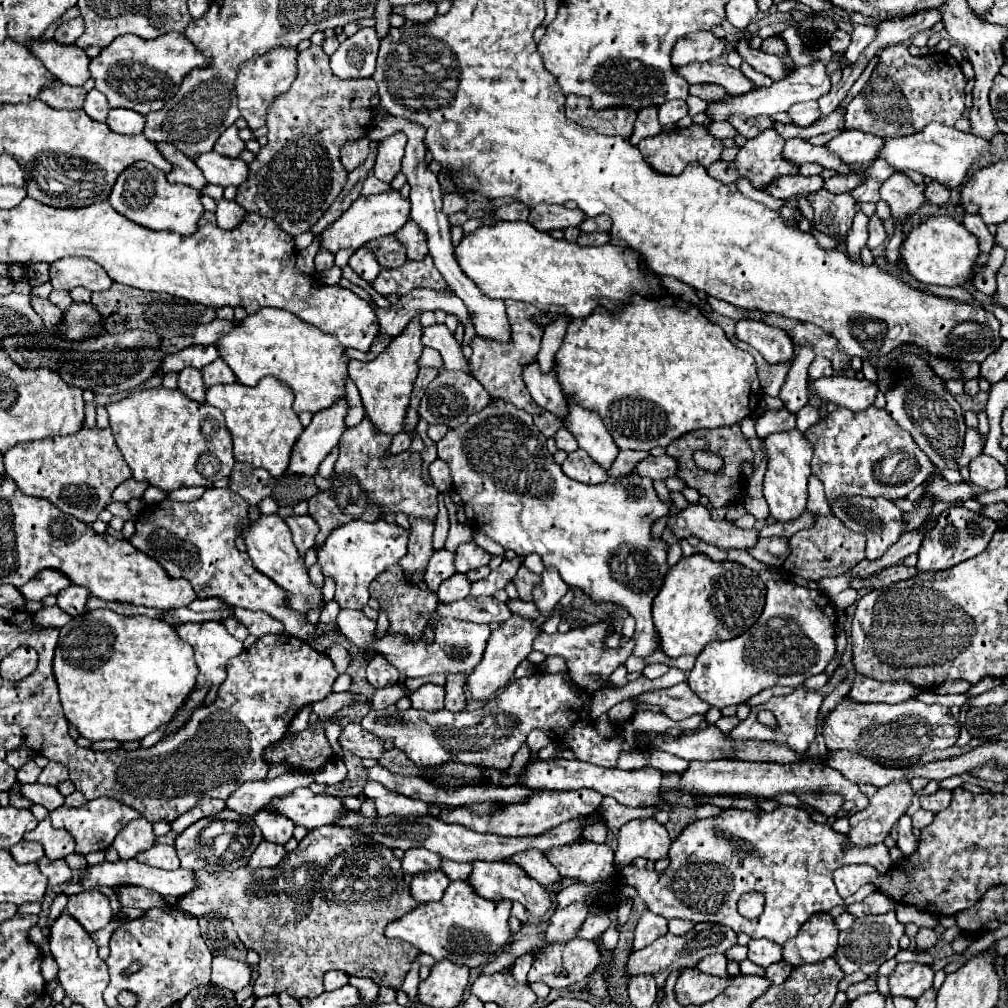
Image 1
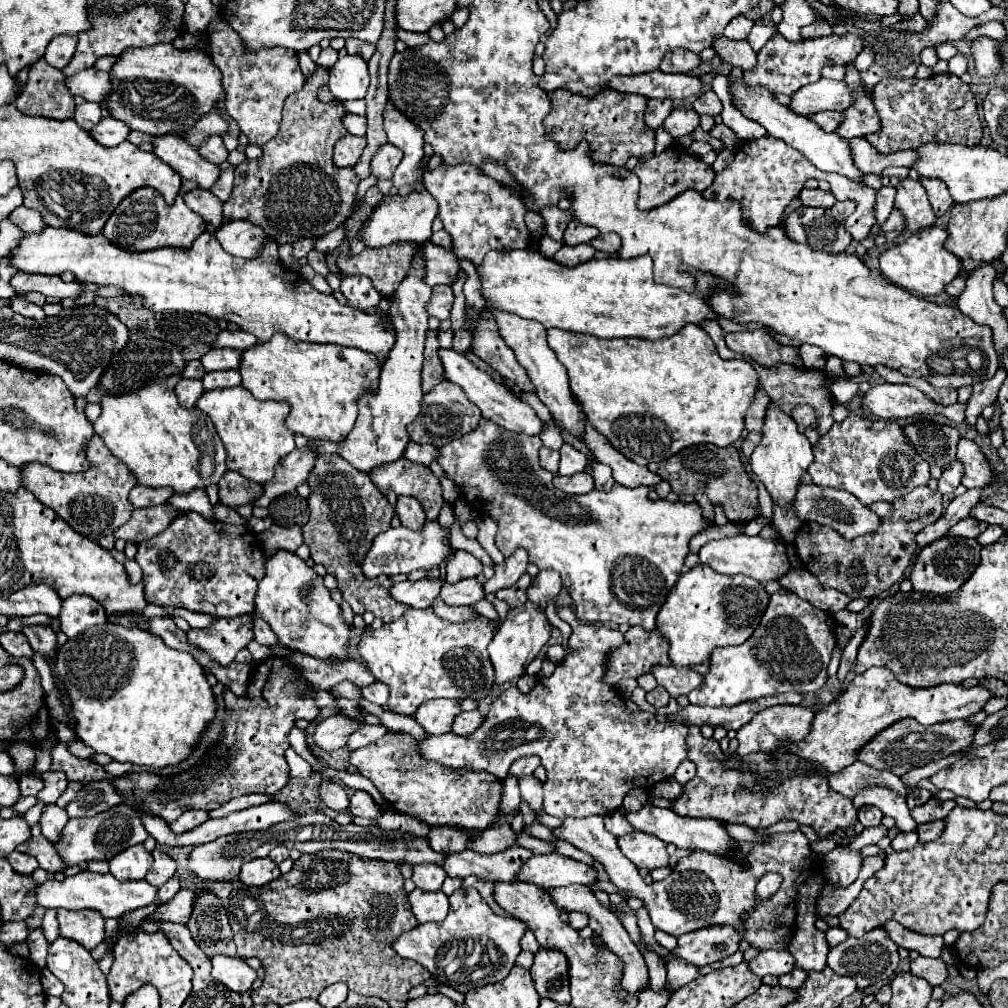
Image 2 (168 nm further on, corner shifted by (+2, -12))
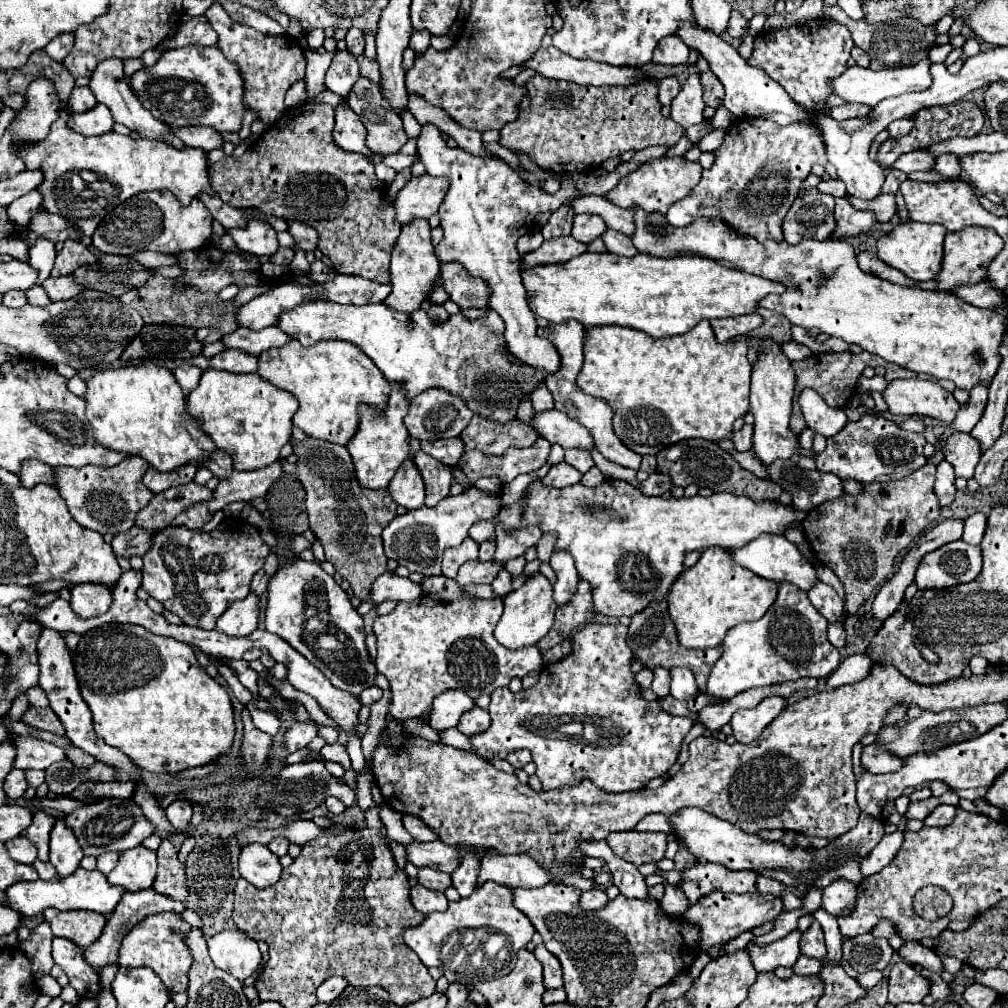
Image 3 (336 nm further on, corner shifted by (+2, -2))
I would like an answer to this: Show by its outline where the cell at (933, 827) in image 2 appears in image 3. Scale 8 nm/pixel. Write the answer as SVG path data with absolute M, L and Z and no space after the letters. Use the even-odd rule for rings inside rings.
M941 804L923 822L925 822L925 826L947 826L953 822L953 818L955 818L955 806Z

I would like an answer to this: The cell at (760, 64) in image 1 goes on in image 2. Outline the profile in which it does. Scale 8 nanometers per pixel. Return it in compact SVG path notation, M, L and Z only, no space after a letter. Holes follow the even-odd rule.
M719 36L719 40L715 40L713 44L713 50L725 62L739 66L743 70L749 70L757 64L757 54L749 46L749 42L733 42L733 40L727 40L725 36Z

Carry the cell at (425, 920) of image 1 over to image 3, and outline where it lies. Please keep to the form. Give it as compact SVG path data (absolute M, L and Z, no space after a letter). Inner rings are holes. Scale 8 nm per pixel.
M485 882L479 888L475 888L475 892L469 898L449 902L449 908L445 912L427 914L427 918L419 926L407 928L403 932L403 940L427 968L437 966L443 970L443 976L449 982L473 986L479 980L479 972L469 970L469 962L467 962L469 954L465 948L463 932L475 930L475 928L487 928L491 932L505 934L509 940L509 948L511 948L511 958L515 956L515 952L519 948L523 948L531 940L531 936L535 932L535 926L529 922L529 918L513 906L511 890L507 886L499 886L495 882Z

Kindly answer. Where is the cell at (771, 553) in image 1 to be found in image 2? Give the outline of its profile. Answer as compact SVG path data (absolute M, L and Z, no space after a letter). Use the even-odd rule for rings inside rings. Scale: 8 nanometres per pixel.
M791 570L787 572L787 576L783 576L779 580L779 584L791 592L795 592L799 598L807 600L811 606L835 614L839 610L843 610L849 602L847 596L843 596L843 592L833 590L833 588L823 588L819 584L819 580L815 576L811 576L811 572L807 570Z

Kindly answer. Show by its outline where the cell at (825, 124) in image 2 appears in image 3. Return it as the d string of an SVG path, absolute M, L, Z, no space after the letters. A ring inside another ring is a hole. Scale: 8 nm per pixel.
M841 104L829 110L829 116L837 122L849 120L849 118L865 118L871 112L871 106L855 106L855 104Z

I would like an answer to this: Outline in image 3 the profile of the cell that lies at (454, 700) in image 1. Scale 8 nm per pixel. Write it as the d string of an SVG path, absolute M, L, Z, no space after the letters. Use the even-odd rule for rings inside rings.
M475 706L473 710L469 710L469 712L465 712L465 714L461 716L461 720L459 720L457 728L459 728L465 736L469 736L469 734L477 734L477 732L487 730L487 728L489 728L489 724L491 724L489 712L487 712L485 708Z

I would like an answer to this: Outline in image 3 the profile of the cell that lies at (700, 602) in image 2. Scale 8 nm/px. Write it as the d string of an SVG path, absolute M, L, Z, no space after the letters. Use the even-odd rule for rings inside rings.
M717 546L705 550L695 566L679 574L667 594L667 604L669 616L677 628L679 644L683 648L705 650L719 646L733 626L759 620L775 602L775 596L775 582L759 578L747 568L735 566L735 562L729 560L727 550Z

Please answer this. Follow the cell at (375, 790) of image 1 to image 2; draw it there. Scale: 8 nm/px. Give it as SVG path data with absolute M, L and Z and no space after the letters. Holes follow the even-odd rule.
M357 790L349 798L349 812L353 816L367 816L367 818L377 818L381 814L377 810L377 804L373 802L373 798L367 792L363 792L363 790Z

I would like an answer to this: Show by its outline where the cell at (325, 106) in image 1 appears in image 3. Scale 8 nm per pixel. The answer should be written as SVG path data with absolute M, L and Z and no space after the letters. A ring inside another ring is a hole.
M313 100L303 102L271 124L257 148L249 148L239 160L225 156L223 160L209 166L209 180L221 200L233 208L257 208L265 216L277 216L285 222L299 220L313 226L319 232L319 250L333 262L335 272L355 274L369 278L379 284L389 284L389 258L393 246L401 234L399 222L395 222L395 210L389 206L377 212L385 184L377 180L373 164L363 154L351 154L335 146L331 132L335 124L335 108L329 104L317 104Z

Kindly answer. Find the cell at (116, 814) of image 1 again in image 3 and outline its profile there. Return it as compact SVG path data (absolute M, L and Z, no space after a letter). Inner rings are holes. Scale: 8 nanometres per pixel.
M109 798L89 806L85 804L75 812L67 814L65 822L73 830L75 838L83 848L83 854L87 856L99 856L103 852L121 852L141 846L141 842L155 832L155 826L151 826L151 822L143 818L143 812L131 800L121 800L121 798Z

